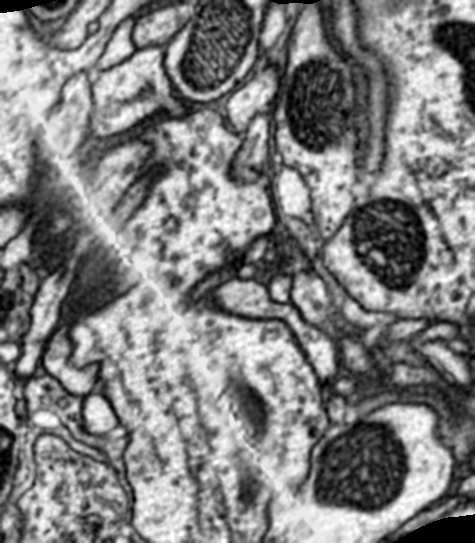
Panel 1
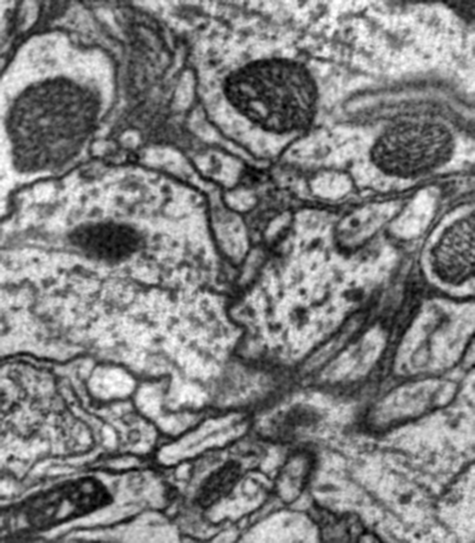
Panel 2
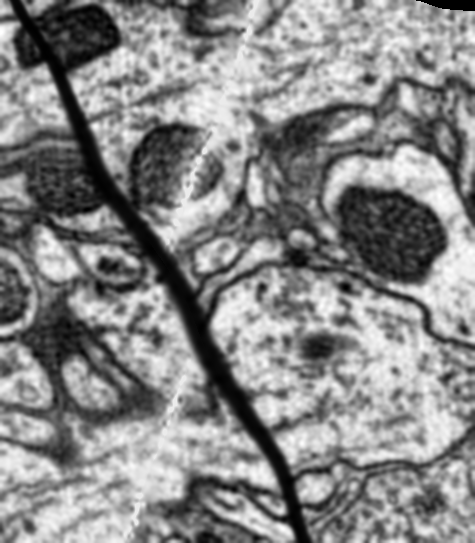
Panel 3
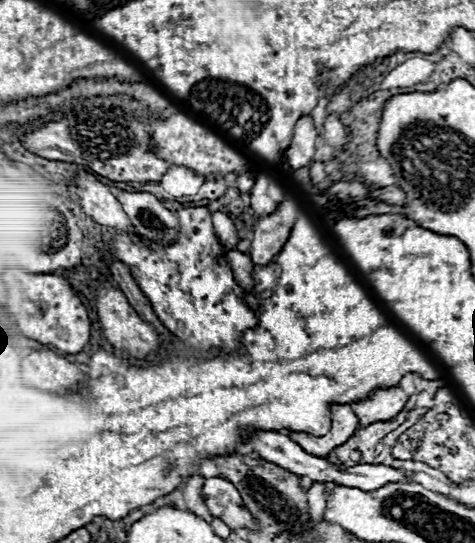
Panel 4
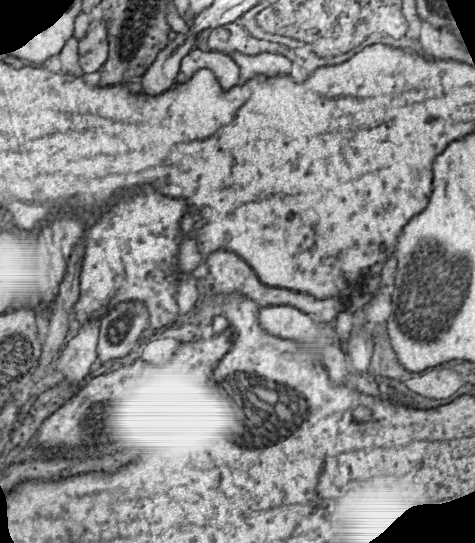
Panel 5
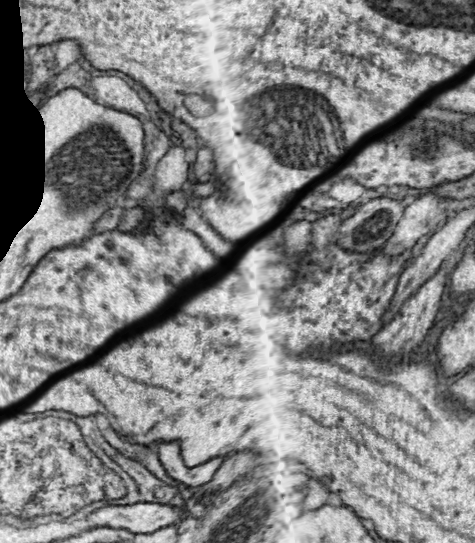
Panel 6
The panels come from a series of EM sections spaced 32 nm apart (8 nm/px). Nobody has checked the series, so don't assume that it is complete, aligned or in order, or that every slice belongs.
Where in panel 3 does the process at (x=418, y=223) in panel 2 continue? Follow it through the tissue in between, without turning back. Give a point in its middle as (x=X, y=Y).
(x=52, y=260)

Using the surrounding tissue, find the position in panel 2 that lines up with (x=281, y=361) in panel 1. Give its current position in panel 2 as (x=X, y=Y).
(x=160, y=199)

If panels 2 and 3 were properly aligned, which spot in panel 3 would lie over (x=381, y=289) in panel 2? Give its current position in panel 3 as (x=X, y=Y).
(x=76, y=330)

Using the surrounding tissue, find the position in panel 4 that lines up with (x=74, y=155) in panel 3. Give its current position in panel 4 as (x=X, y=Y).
(x=106, y=95)

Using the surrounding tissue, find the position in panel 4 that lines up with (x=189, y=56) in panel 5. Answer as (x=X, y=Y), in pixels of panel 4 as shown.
(x=315, y=453)

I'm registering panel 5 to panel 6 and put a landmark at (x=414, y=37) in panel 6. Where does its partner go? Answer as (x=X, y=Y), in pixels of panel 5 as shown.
(x=183, y=542)

